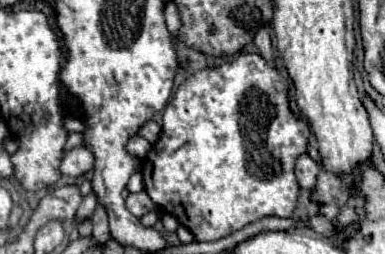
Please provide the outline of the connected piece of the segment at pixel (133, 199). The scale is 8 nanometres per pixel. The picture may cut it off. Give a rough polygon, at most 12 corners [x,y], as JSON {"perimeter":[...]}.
{"perimeter":[[146,191],[130,193],[126,209],[134,217],[144,217],[154,209]]}

